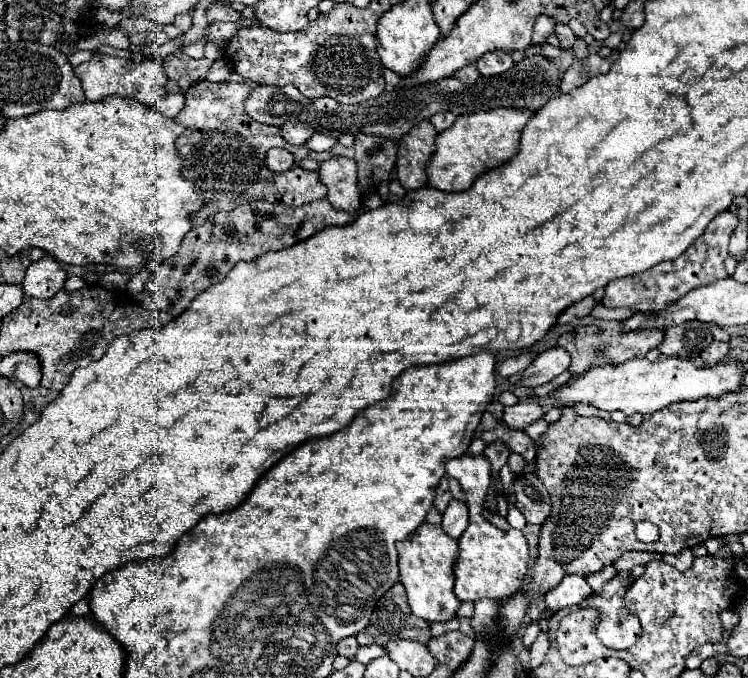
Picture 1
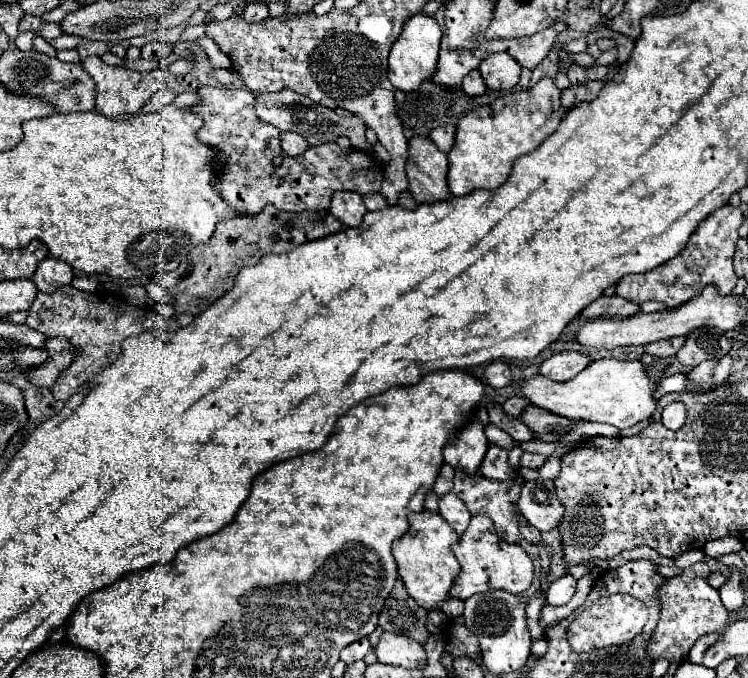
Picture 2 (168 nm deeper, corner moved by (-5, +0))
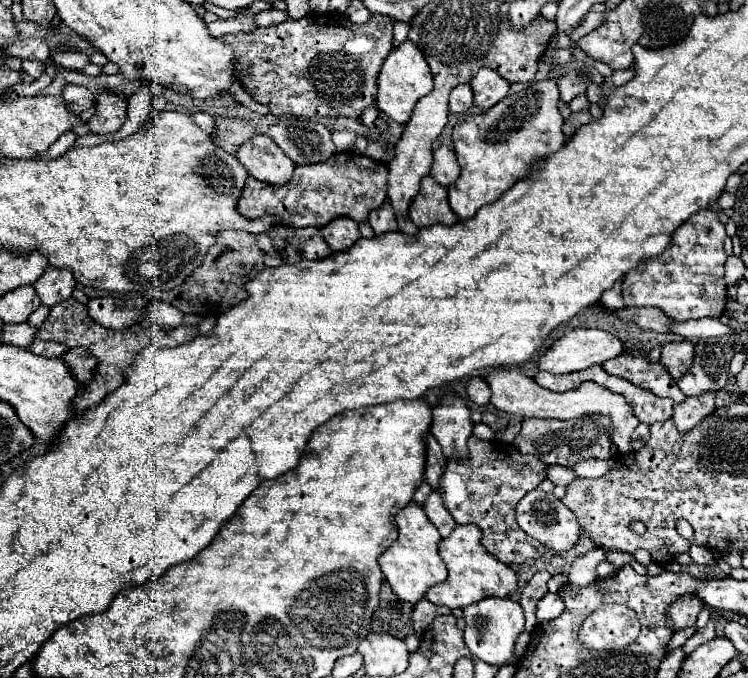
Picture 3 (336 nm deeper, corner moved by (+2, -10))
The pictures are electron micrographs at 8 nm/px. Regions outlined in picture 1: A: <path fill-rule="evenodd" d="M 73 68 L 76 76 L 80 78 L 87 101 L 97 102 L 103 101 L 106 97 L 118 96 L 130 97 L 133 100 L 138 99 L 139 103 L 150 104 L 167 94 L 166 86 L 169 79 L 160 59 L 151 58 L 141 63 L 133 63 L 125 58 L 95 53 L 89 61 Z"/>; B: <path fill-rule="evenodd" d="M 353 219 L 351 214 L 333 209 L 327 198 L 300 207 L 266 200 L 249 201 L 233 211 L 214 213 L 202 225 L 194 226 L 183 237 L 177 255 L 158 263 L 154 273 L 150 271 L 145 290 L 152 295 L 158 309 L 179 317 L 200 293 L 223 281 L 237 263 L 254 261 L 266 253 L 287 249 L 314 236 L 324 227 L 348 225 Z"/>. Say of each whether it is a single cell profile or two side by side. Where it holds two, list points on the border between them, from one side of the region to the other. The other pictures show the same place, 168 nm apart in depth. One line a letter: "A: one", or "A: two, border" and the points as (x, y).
A: one
B: one

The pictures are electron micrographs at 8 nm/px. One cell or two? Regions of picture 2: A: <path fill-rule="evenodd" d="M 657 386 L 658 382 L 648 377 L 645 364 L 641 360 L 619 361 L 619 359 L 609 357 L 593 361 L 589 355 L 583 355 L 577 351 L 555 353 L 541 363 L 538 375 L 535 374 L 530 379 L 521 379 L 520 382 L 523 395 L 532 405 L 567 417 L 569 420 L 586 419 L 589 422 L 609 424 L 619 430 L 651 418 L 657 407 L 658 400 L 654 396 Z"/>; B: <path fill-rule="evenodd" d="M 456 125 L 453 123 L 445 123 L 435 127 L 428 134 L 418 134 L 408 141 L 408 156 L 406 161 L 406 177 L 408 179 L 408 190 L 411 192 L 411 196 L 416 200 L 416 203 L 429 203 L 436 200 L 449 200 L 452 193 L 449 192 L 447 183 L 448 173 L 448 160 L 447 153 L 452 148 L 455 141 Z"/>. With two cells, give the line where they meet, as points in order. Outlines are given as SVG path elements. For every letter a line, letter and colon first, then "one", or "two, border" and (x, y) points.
A: two, border (592, 361), (566, 380), (553, 380), (539, 374)
B: two, border (428, 134), (433, 142), (446, 154)

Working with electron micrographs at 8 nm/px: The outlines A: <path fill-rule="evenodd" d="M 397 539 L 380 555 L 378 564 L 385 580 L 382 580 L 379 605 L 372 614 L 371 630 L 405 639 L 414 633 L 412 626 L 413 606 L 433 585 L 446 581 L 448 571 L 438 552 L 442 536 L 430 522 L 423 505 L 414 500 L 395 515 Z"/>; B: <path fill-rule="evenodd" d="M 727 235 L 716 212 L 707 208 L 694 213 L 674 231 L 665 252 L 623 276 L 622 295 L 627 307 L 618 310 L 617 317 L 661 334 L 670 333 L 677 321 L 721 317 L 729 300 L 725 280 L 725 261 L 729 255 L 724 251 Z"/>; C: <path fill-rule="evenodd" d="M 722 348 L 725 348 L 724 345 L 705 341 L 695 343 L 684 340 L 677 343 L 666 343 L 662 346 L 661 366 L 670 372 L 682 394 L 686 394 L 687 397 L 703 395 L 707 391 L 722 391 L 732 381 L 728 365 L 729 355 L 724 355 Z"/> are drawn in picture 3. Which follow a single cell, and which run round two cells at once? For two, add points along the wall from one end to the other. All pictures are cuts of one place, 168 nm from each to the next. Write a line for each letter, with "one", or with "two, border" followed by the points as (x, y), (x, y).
A: two, border (385, 579), (391, 590), (402, 601), (406, 601), (412, 606)
B: two, border (627, 307), (640, 305), (657, 306), (674, 321)
C: two, border (696, 343), (689, 370), (676, 381)

